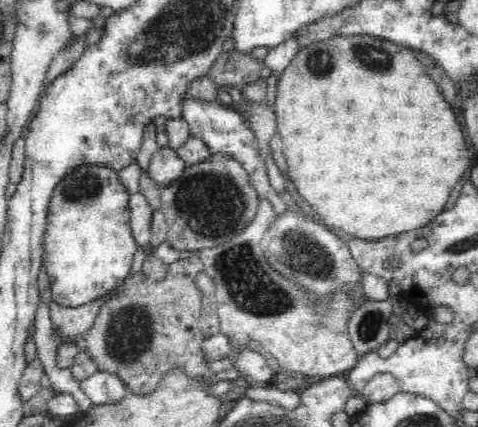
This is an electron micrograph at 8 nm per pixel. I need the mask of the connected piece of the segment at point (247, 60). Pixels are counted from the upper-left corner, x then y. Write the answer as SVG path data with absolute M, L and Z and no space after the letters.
M231 50L220 54L207 75L215 82L218 88L242 89L244 86L248 86L248 84L261 78L259 72L263 66L264 63L260 64L260 61L253 59L250 54L240 54L235 50Z

